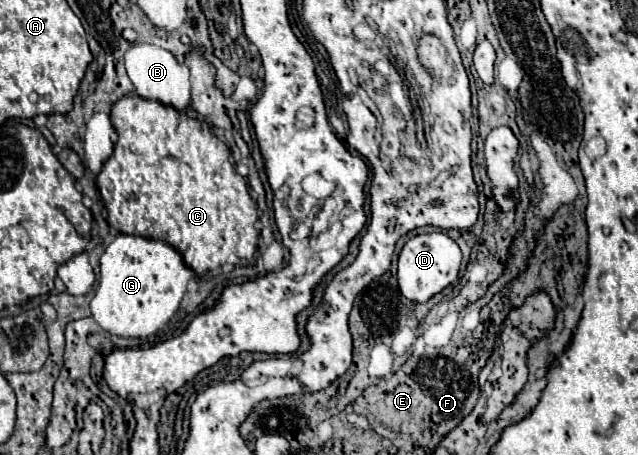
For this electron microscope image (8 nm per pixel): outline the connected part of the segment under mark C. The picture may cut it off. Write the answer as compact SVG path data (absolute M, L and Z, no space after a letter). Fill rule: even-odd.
M125 96L121 100L117 100L111 108L111 122L119 134L119 140L115 144L115 150L111 154L111 158L103 164L103 170L97 176L97 188L101 194L101 200L107 208L107 222L111 228L115 228L121 234L131 234L131 236L143 236L143 238L153 238L153 240L161 240L167 242L169 246L173 246L185 260L185 264L199 276L207 276L211 274L211 270L219 270L223 264L229 266L255 266L255 252L257 252L257 240L259 240L259 232L255 228L257 222L257 212L255 212L255 202L249 196L247 190L247 180L243 176L239 176L233 168L233 164L229 162L229 148L225 142L221 142L219 138L215 138L215 134L209 128L203 128L199 120L195 118L187 118L185 112L171 108L171 106L163 106L159 102L151 102L139 96Z

